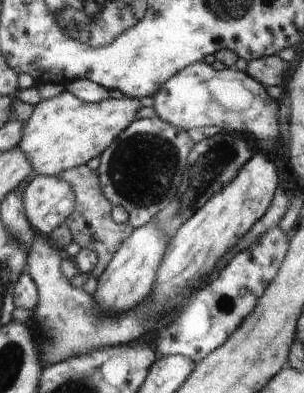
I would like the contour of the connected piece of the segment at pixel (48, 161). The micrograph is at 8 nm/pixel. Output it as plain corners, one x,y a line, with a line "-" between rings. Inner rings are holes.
65,89
59,95
35,105
17,146
28,155
32,169
38,174
58,176
68,169
86,165
93,157
101,156
134,123
141,107
143,105
139,98
107,96
100,102
91,103

